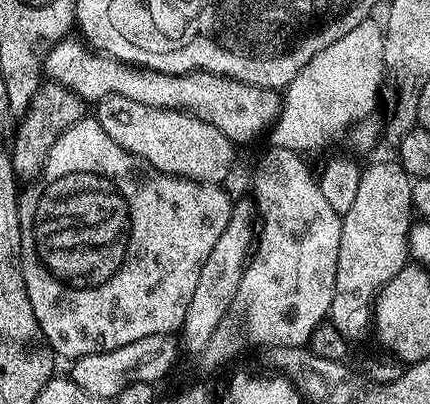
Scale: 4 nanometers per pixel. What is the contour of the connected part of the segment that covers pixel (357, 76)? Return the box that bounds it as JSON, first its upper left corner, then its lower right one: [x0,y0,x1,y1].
[269,19,386,153]

